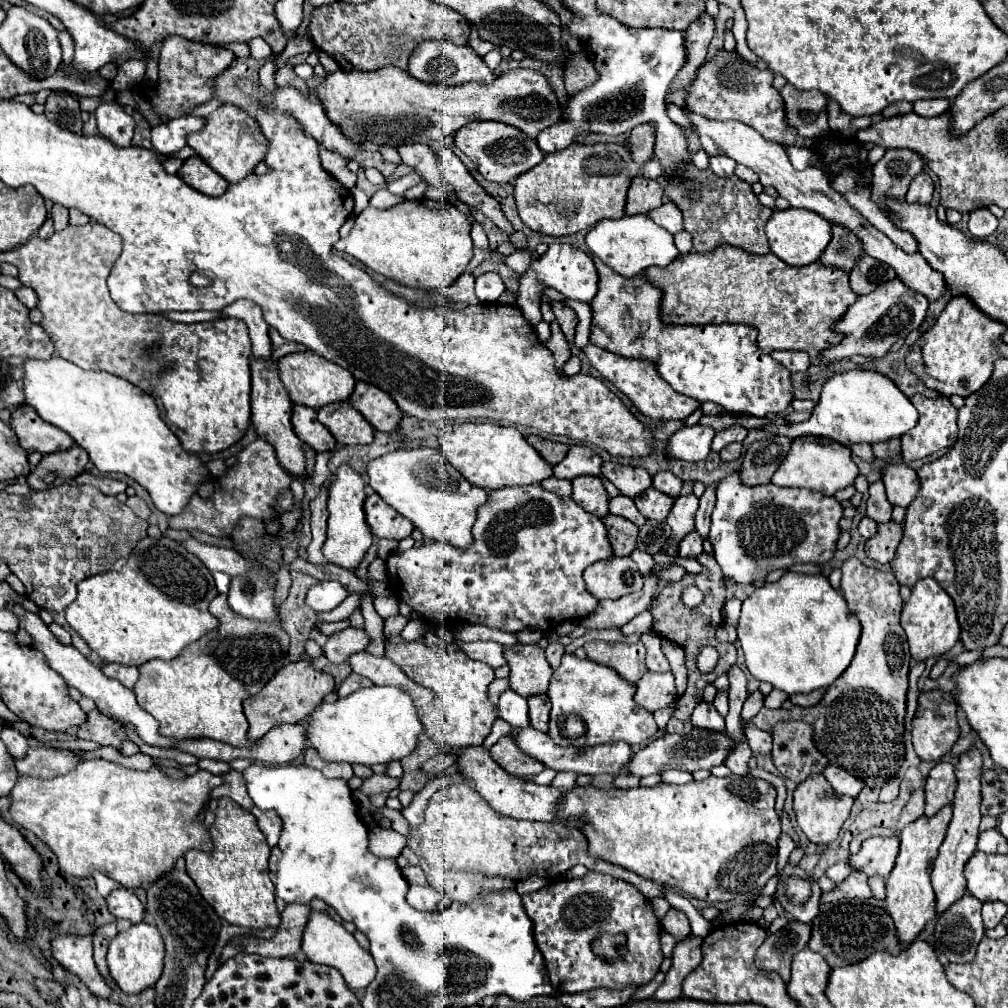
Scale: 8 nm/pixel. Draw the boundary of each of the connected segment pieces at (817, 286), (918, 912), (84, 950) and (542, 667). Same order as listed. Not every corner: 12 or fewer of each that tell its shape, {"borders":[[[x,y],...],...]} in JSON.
{"borders":[[[736,246],[644,272],[666,326],[748,324],[820,352],[848,274]],[[952,804],[900,832],[886,910],[902,944],[934,918],[932,860]],[[60,934],[52,954],[94,996],[112,988],[94,966],[92,936]],[[538,644],[504,650],[510,688],[528,698],[548,690],[552,668]]]}

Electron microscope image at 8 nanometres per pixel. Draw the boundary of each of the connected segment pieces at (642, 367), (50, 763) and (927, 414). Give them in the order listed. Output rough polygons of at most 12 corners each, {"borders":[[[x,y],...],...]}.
{"borders":[[[592,342],[582,352],[650,418],[690,416],[698,402],[660,380],[648,360]],[[28,748],[20,774],[52,778],[80,760],[70,750]],[[916,394],[920,420],[902,440],[902,460],[922,460],[958,440],[958,408]]]}

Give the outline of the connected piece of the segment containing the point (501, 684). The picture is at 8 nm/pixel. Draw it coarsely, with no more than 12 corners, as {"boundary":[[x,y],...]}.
{"boundary":[[494,680],[488,688],[490,702],[496,704],[508,680]]}

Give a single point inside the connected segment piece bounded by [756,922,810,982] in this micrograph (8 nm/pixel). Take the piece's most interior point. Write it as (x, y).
(775, 955)

